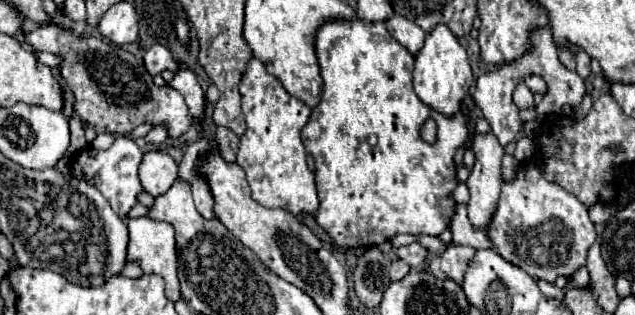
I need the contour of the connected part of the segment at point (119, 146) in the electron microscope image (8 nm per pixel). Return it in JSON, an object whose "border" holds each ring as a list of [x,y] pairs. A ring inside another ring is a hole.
{"border":[[[117,136],[113,146],[107,150],[83,150],[75,156],[75,160],[71,162],[71,172],[75,178],[79,180],[87,180],[91,184],[95,184],[99,188],[99,192],[111,202],[111,208],[125,218],[127,212],[131,210],[133,204],[137,204],[137,194],[143,190],[139,176],[137,176],[137,168],[141,162],[141,150],[139,146],[133,142],[133,138],[129,136]]]}

